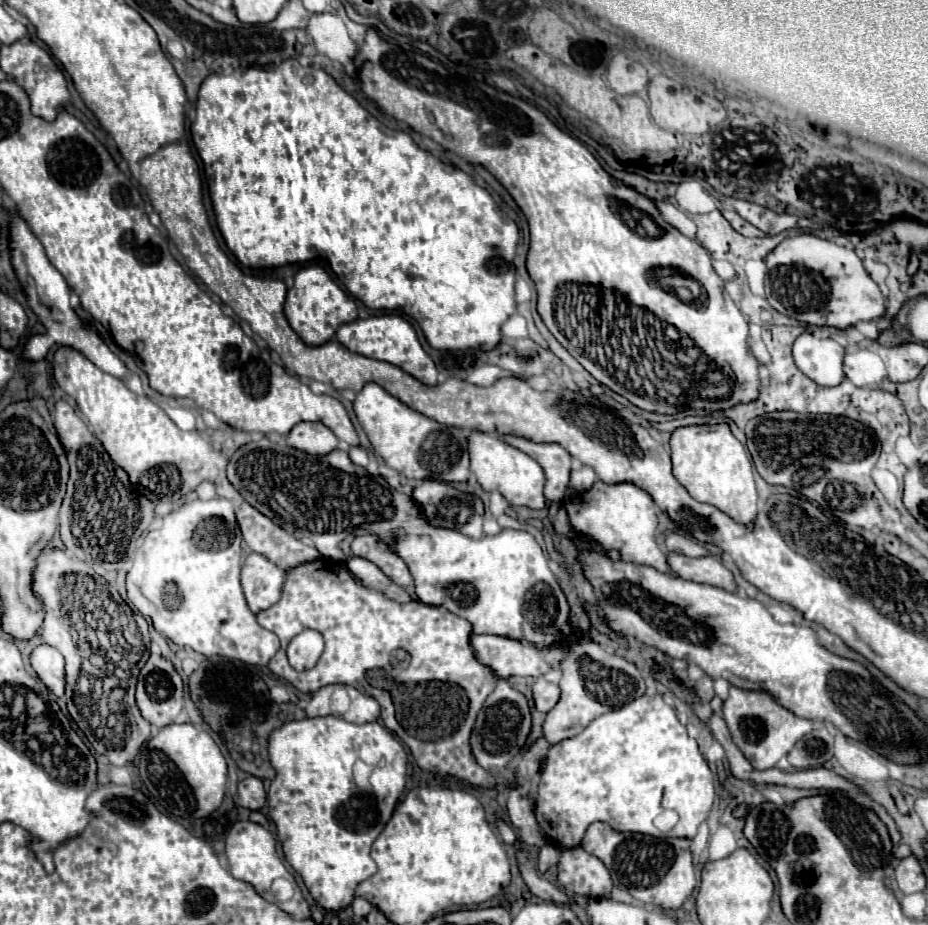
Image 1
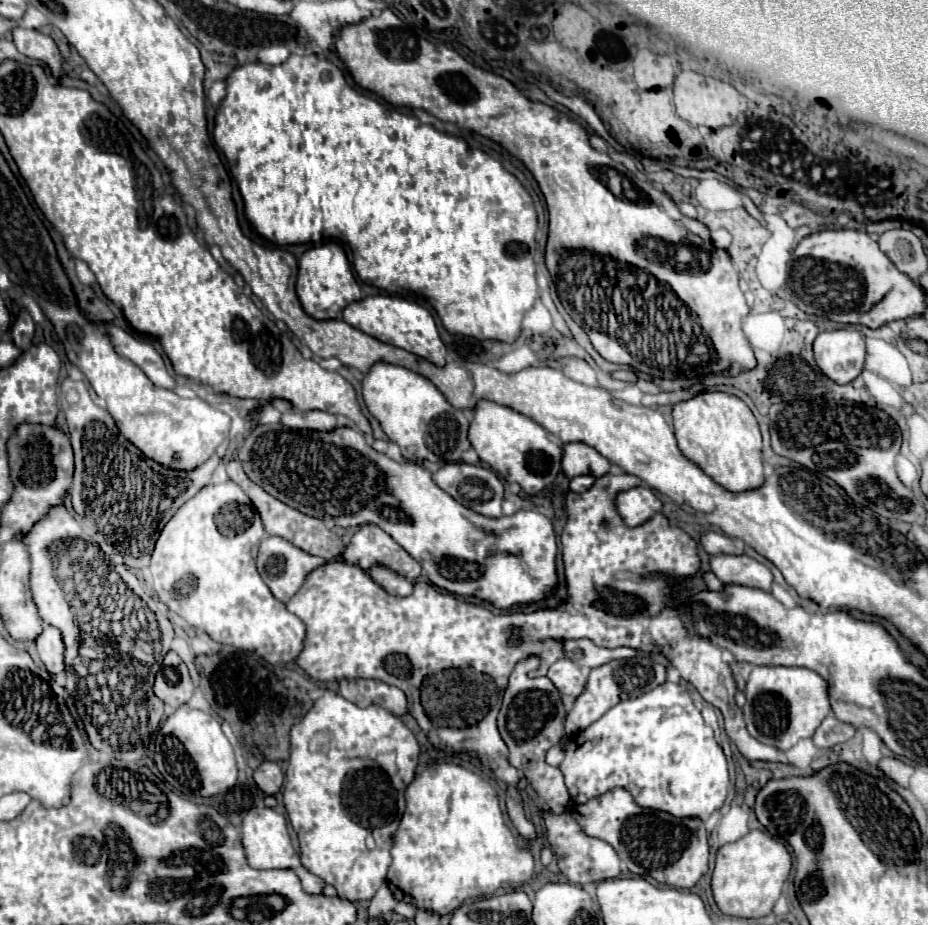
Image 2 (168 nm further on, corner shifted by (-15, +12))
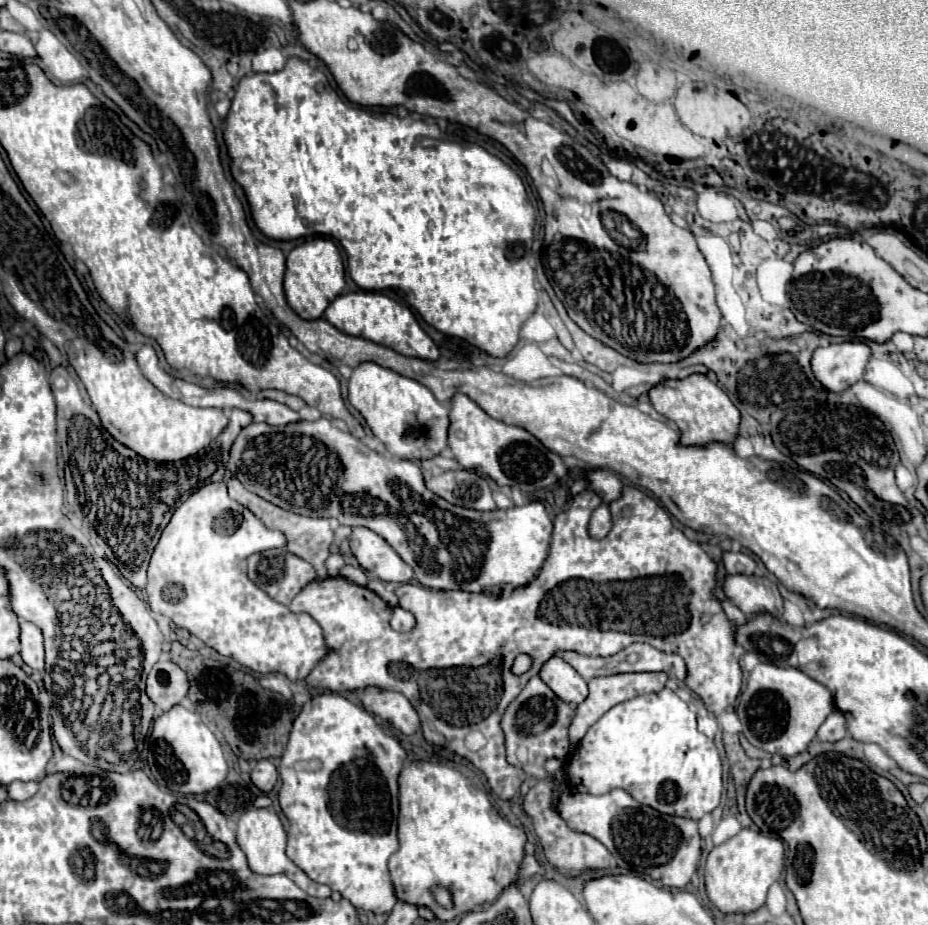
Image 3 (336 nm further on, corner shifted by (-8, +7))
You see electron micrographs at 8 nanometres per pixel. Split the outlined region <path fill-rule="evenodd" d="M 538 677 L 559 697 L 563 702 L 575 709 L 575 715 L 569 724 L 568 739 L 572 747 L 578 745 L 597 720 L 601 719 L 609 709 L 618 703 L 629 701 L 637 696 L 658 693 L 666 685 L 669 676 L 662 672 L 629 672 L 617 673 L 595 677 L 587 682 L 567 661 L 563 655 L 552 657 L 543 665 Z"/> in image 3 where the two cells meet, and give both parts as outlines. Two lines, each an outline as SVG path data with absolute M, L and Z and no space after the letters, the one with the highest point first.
M563 655L549 659L538 677L559 699L574 709L587 698L588 682L564 660Z
M629 672L595 677L589 680L587 698L585 698L583 703L576 706L575 715L569 724L568 739L572 747L578 745L579 741L587 733L587 730L597 720L601 719L609 709L612 709L618 703L629 701L629 699L634 699L640 695L658 693L665 687L668 677L662 672Z

